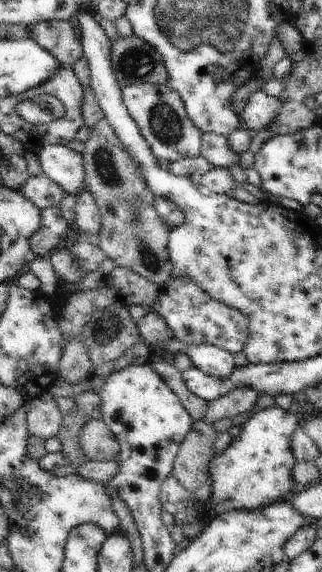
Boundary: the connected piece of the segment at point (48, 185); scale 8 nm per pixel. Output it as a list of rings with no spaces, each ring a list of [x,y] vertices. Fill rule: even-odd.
[[[45,175],[29,177],[18,192],[22,192],[24,198],[28,198],[32,204],[36,204],[40,211],[44,208],[59,206],[67,195],[60,184],[56,184],[54,180]]]

